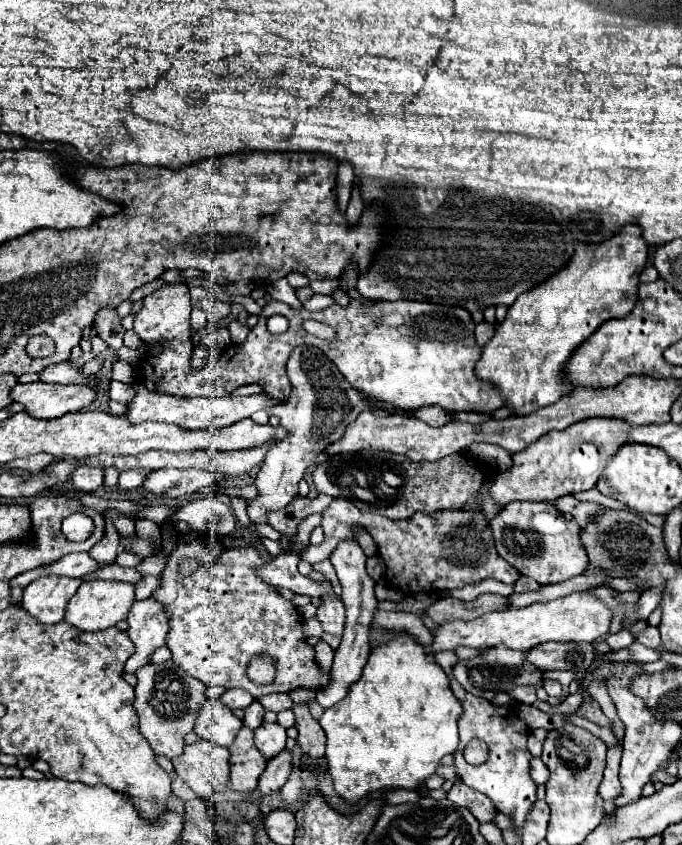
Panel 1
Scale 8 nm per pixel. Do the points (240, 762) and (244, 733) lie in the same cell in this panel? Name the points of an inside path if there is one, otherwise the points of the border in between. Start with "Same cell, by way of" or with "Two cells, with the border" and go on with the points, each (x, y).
Same cell, by way of (242, 748)

